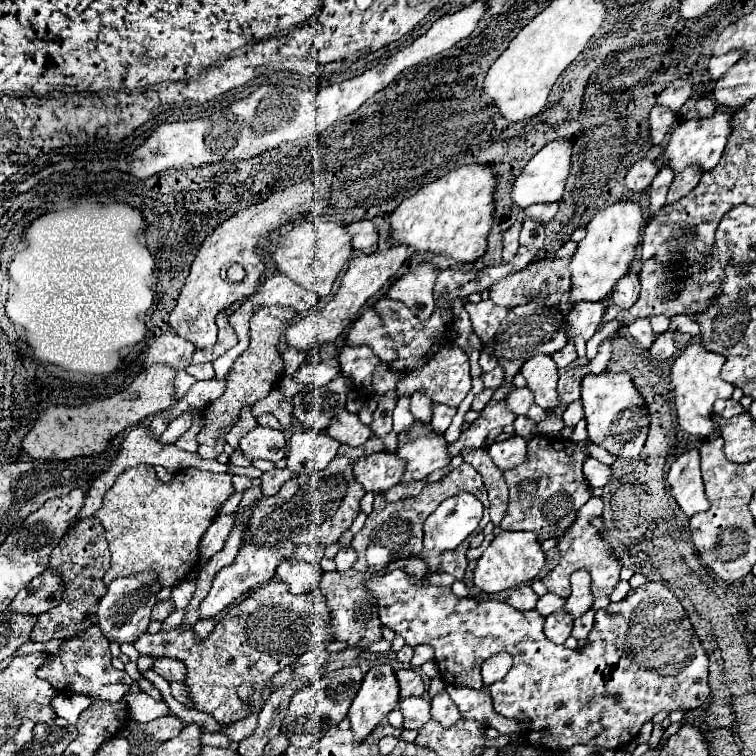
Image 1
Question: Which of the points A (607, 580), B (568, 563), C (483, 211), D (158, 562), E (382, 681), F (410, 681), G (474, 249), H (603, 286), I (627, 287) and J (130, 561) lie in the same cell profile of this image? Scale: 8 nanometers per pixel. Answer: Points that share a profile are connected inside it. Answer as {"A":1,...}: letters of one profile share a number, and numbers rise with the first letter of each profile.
{"A":1,"B":1,"C":2,"D":3,"E":4,"F":5,"G":2,"H":6,"I":7,"J":3}

